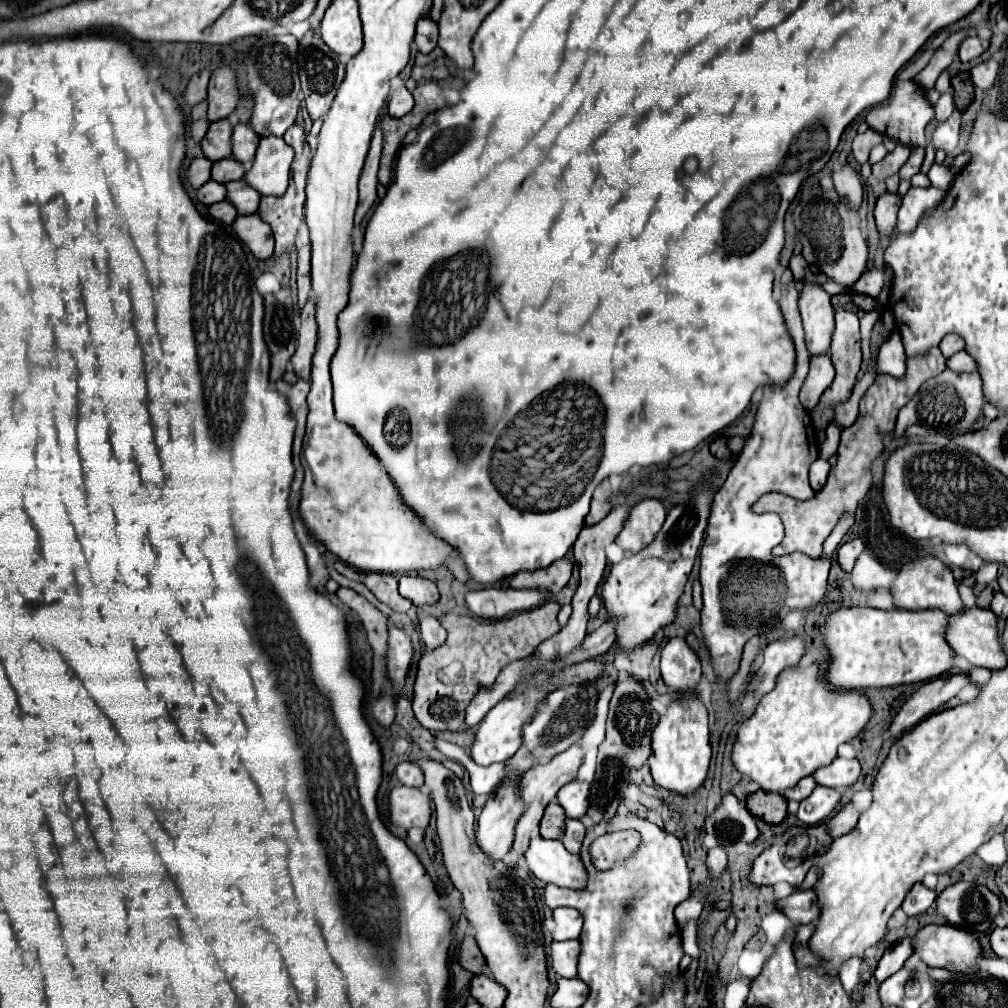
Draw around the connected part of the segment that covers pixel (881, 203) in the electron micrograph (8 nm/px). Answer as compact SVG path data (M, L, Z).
M885 192L883 196L877 198L877 204L875 204L875 222L877 222L877 230L879 230L881 236L891 236L895 232L899 206L901 206L899 194Z

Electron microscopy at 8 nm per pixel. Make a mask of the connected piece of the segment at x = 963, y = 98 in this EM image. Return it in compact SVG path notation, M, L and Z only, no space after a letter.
M959 74L953 78L953 88L955 88L955 106L957 110L965 110L973 102L973 82L967 74Z

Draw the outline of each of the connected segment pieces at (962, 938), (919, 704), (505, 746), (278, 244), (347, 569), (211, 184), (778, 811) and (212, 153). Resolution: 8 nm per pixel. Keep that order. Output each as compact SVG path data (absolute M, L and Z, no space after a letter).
M949 924L923 926L911 940L913 952L927 964L935 968L945 968L951 972L975 972L977 958L981 958L979 940L959 928Z
M947 674L923 684L899 710L895 720L889 726L889 736L899 738L905 730L919 724L923 718L939 710L945 702L959 694L961 688L971 684L973 678L969 674Z
M531 688L531 692L523 692L523 696L507 696L503 702L495 704L477 728L477 736L471 746L471 758L481 766L505 762L507 758L511 758L523 742L523 724L527 724L527 720L535 716L539 704L543 704L547 694L549 692L535 692L535 688Z
M295 124L293 128L289 128L285 132L285 142L295 150L295 160L291 164L291 178L289 178L289 188L283 196L263 196L261 198L261 206L259 206L259 216L271 224L273 228L273 236L275 236L275 254L287 252L293 248L295 244L295 236L297 236L297 228L303 220L303 204L305 204L305 184L307 184L307 172L309 172L309 144L307 144L307 136L303 132L303 126Z
M335 562L335 570L351 580L363 582L375 596L377 600L381 600L383 604L387 604L393 612L407 612L413 604L411 600L405 600L399 592L397 592L397 576L395 574L377 574L377 572L355 572L355 568L351 568L349 564L343 562Z
M209 180L207 184L203 184L199 190L197 190L197 200L201 202L201 204L207 204L207 206L211 206L211 204L215 204L215 202L221 202L221 200L225 200L227 198L227 188L225 188L225 184L219 184L219 182L215 182L215 180Z
M757 790L747 796L747 810L769 824L779 824L787 816L787 800L781 794Z
M227 118L213 122L209 126L207 136L201 142L205 158L209 158L213 162L229 158L231 156L231 134L233 134L233 126Z

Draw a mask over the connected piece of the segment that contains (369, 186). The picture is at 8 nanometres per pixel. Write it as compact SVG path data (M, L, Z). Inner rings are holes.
M377 126L361 178L359 178L359 206L355 212L357 226L361 224L363 216L369 212L369 208L375 204L375 198L377 198L377 170L379 170L379 160L381 160L381 144L383 144L383 132Z

